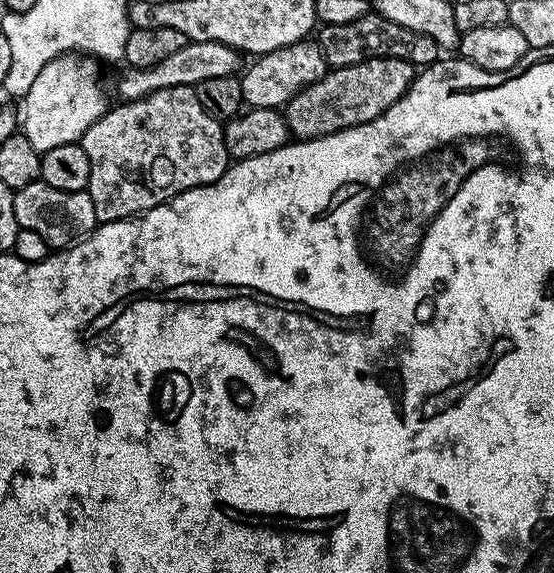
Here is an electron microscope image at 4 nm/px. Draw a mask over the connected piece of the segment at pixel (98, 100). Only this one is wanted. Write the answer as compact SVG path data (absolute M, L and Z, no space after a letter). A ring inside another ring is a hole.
M72 51L53 59L41 67L33 87L22 97L21 132L41 155L61 143L82 142L85 131L97 123L109 108L107 97L99 86L99 69L96 58Z

